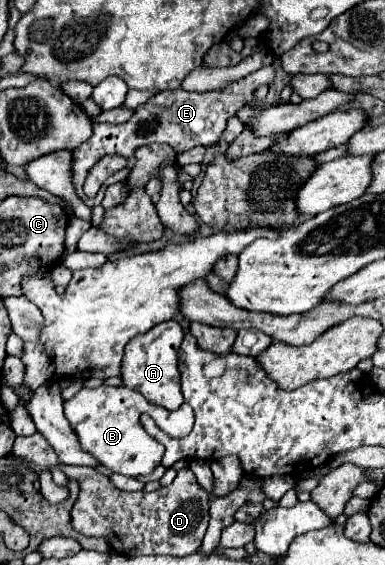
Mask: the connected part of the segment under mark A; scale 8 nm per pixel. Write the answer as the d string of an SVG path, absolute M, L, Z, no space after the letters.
M170 320L154 326L150 332L128 342L120 372L122 386L138 390L154 406L176 410L184 402L180 392L180 376L178 376L178 348L182 344L182 338L184 338L182 326Z

